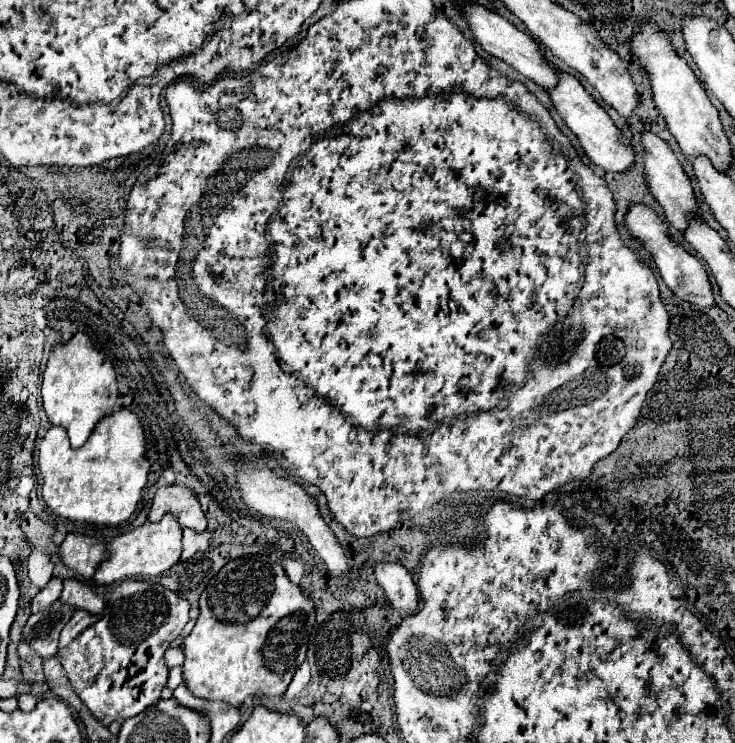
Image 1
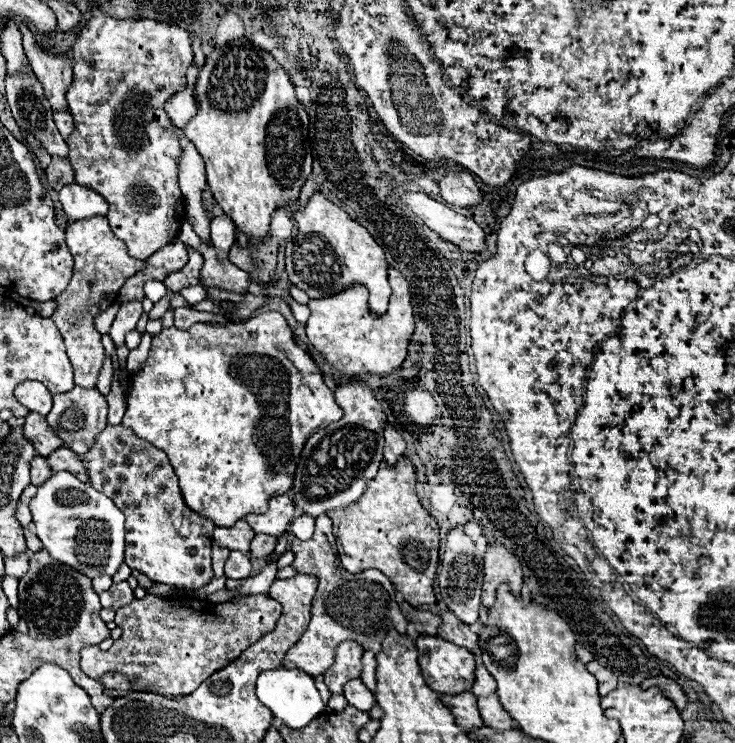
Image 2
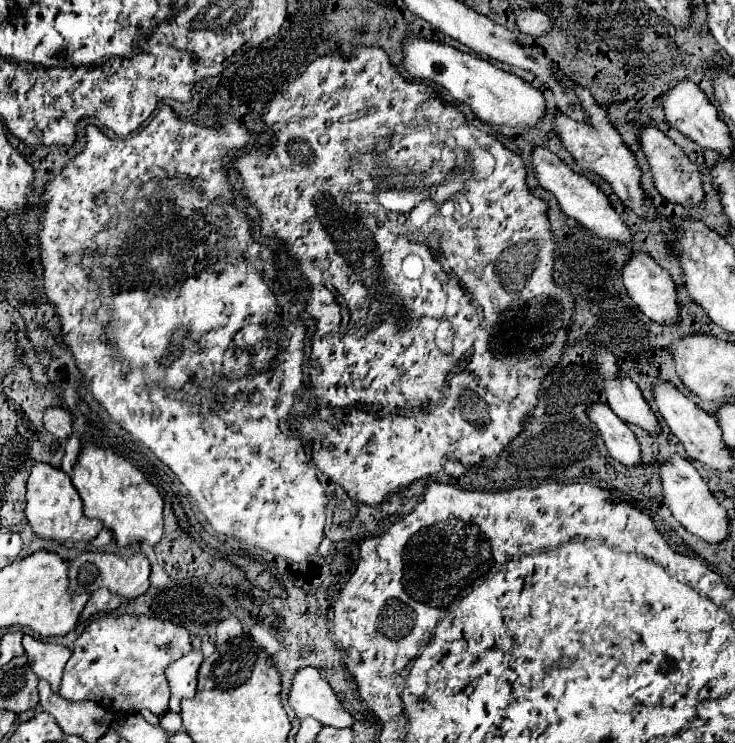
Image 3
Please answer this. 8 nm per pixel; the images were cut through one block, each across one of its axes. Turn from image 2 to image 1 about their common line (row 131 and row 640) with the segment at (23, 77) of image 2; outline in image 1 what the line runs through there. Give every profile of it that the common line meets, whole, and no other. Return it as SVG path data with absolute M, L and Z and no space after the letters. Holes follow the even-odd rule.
M58 600L50 604L44 612L32 614L22 630L22 638L30 644L30 648L40 658L52 658L58 650L58 634L64 624L70 620L74 610L68 604L60 604Z

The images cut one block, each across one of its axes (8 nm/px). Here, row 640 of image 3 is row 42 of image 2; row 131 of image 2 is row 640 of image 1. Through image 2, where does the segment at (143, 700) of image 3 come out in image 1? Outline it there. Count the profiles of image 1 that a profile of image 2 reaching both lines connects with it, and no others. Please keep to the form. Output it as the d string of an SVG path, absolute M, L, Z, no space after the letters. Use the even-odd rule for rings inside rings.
M124 580L118 584L104 608L104 614L96 624L88 626L68 648L60 650L58 660L64 666L70 684L74 692L80 696L80 700L90 708L92 716L108 726L110 722L124 722L130 716L140 714L148 706L160 700L160 692L166 686L168 680L168 668L164 664L164 650L172 640L176 640L186 626L190 604L176 596L174 592L166 590L158 584L148 582L136 582L136 580Z

